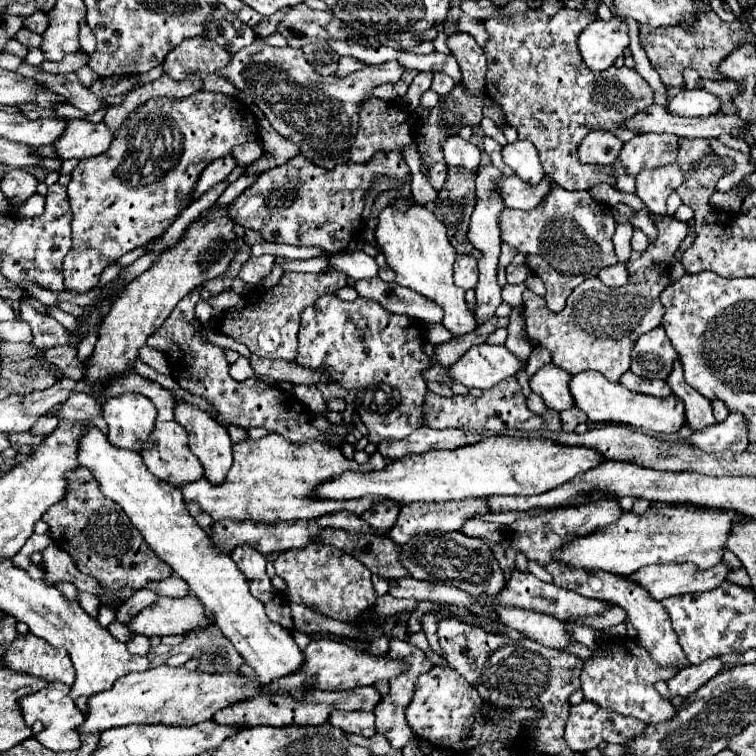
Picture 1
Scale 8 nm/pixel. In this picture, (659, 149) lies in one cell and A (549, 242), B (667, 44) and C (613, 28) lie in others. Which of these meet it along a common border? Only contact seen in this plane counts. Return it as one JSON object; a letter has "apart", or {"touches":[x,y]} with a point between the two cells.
{"A":"apart","B":"apart","C":"apart"}

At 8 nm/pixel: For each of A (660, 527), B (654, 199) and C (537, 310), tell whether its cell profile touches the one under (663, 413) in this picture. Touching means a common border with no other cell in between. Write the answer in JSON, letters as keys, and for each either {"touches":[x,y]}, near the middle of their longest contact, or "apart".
{"A":"apart","B":"apart","C":{"touches":[599,372]}}

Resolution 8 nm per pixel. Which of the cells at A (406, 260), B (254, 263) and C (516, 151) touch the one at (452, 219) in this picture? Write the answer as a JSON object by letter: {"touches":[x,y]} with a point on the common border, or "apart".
{"A":{"touches":[446,232]},"B":"apart","C":"apart"}

